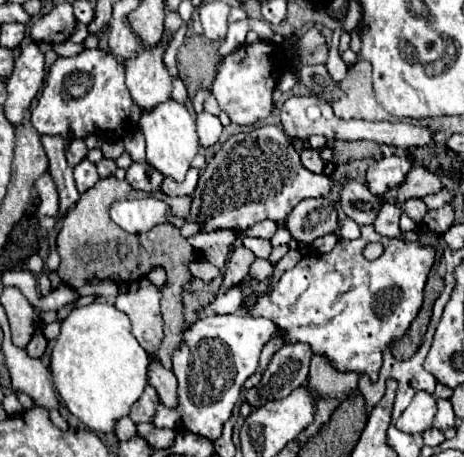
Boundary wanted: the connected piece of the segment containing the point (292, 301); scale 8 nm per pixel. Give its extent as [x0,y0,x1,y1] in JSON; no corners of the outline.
[241,226,435,382]

